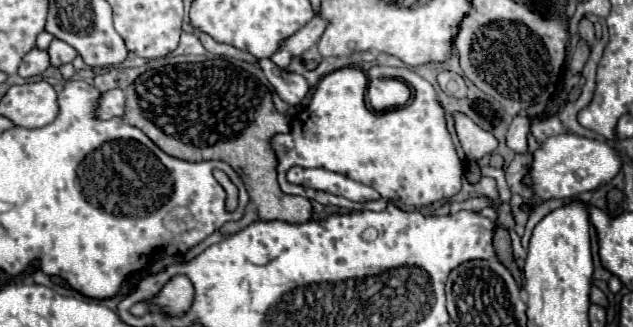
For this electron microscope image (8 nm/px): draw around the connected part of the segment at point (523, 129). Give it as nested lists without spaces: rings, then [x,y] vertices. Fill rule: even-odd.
[[[516,116],[506,132],[506,144],[516,154],[526,154],[528,150],[528,134],[530,134],[530,120],[526,116]]]

